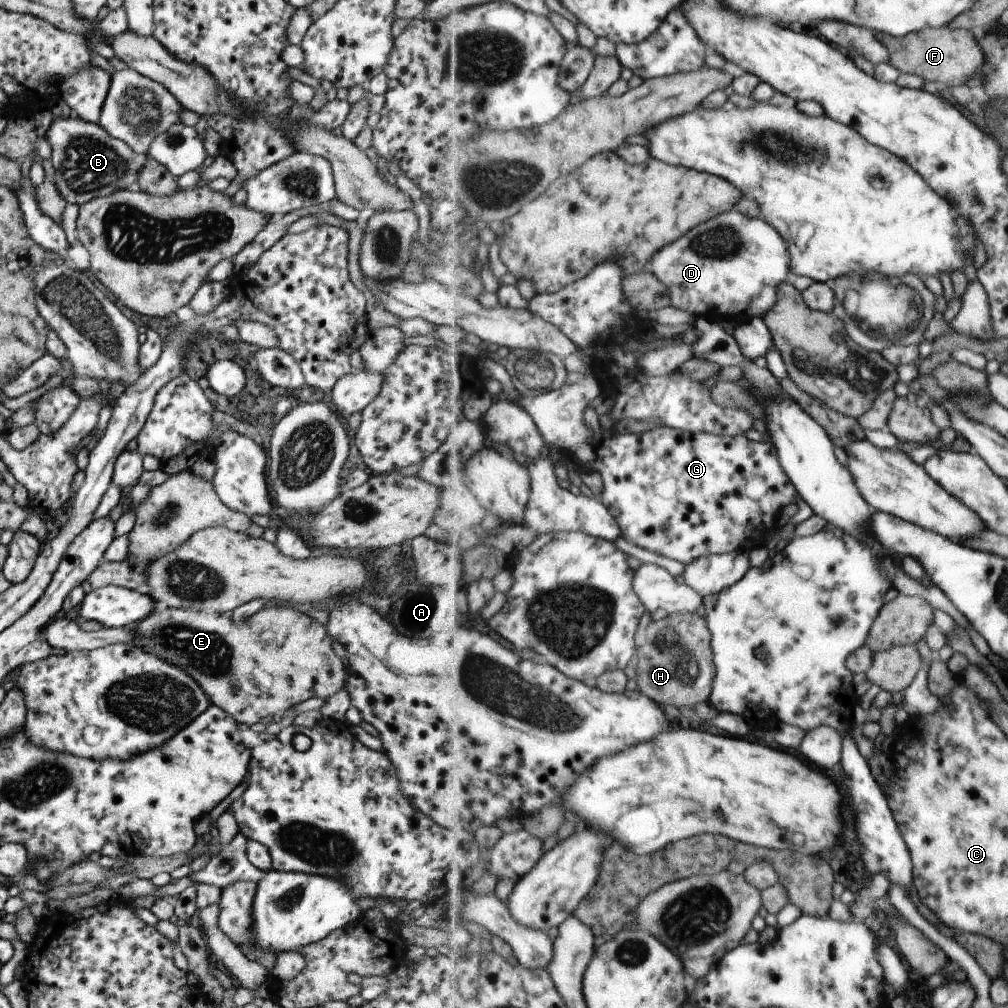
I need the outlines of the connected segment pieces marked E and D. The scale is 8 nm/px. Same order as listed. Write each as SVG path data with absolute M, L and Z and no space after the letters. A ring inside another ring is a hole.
M266 606L257 611L253 616L245 619L241 623L233 623L229 616L220 615L218 612L194 611L189 609L172 609L167 607L162 612L156 610L149 613L143 620L136 623L134 629L140 634L140 644L135 645L146 653L160 658L163 661L170 662L171 665L178 666L184 670L201 687L205 696L214 704L224 710L229 716L232 716L238 724L248 724L258 727L265 716L273 716L277 712L286 712L295 704L303 702L308 698L328 699L332 694L344 688L346 679L346 670L343 668L341 660L333 653L331 649L331 638L325 631L324 626L310 619L304 610L296 610L287 606Z
M737 209L723 213L719 218L708 220L689 230L689 234L665 245L649 262L649 269L667 285L672 305L685 314L705 317L718 323L721 320L745 321L763 317L777 302L777 288L781 282L792 282L796 276L792 270L791 252L784 236L765 219L753 218Z

